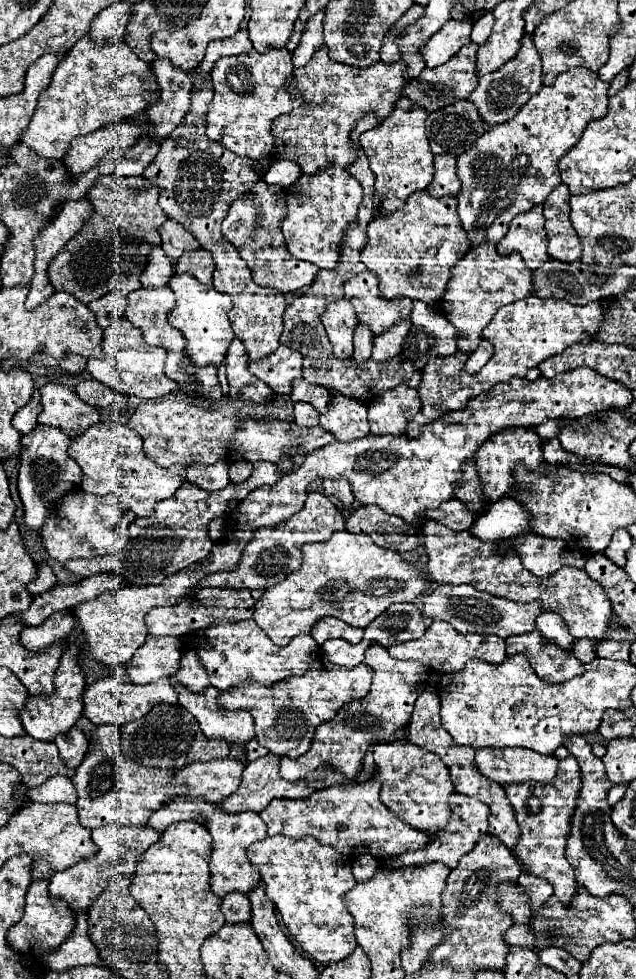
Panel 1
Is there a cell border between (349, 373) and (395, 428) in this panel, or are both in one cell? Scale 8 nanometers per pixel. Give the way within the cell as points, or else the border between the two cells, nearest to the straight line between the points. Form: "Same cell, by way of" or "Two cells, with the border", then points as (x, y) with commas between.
Two cells, with the border (368, 405), (376, 402), (377, 398), (387, 390), (390, 390), (391, 387), (407, 385), (409, 388), (417, 389)

